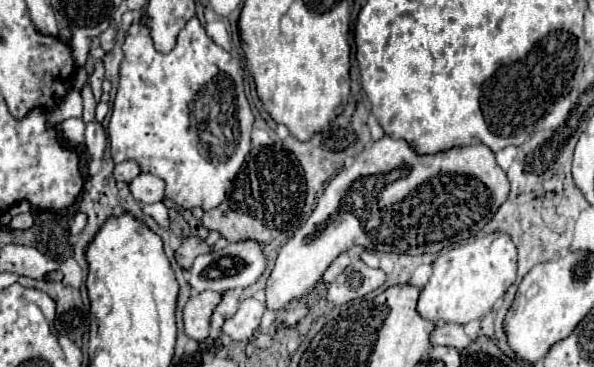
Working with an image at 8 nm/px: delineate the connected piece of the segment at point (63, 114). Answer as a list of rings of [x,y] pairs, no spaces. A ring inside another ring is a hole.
[[[72,90],[66,96],[66,100],[60,106],[60,112],[48,114],[48,124],[56,126],[56,124],[60,124],[60,122],[64,122],[66,118],[72,118],[72,116],[82,116],[82,98],[80,98],[78,90]]]

